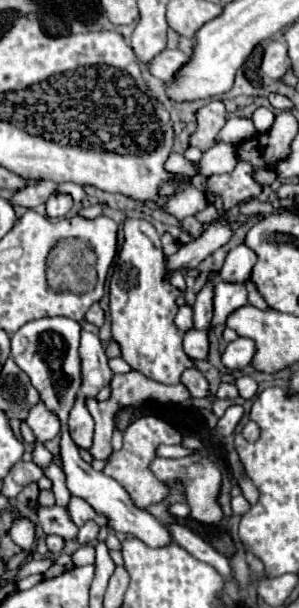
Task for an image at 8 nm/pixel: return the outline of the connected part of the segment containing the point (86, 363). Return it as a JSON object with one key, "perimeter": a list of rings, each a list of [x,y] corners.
{"perimeter":[[[82,330],[78,354],[80,354],[80,372],[82,372],[80,392],[86,398],[94,398],[112,380],[112,370],[108,368],[108,358],[104,354],[100,338],[92,332]]]}

